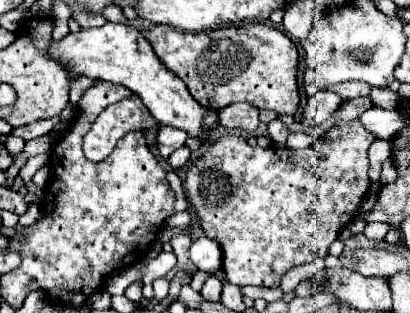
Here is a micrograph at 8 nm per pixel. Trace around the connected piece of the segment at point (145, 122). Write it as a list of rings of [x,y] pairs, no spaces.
[[[133,94],[131,98],[107,106],[107,108],[99,114],[99,118],[93,122],[91,130],[89,130],[89,132],[85,134],[85,138],[83,138],[83,152],[85,152],[85,156],[87,156],[91,162],[101,162],[101,160],[105,160],[105,158],[111,154],[111,150],[115,148],[115,144],[119,142],[119,138],[125,136],[127,132],[138,129],[152,129],[158,126],[156,120],[150,114],[149,110],[147,110],[141,99],[136,96],[137,95]]]

